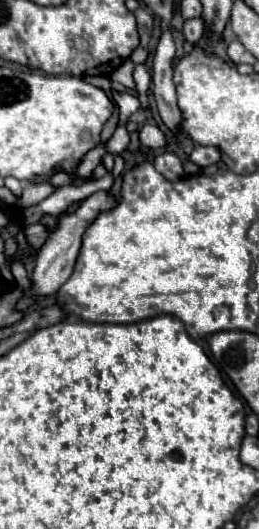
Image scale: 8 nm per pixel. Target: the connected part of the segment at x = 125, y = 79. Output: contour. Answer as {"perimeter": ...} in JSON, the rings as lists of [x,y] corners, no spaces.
{"perimeter":[[[128,58],[118,70],[114,70],[112,72],[112,80],[116,80],[116,82],[122,82],[122,84],[126,84],[126,88],[134,88],[134,80],[132,80],[132,66],[134,66],[134,62]]]}

